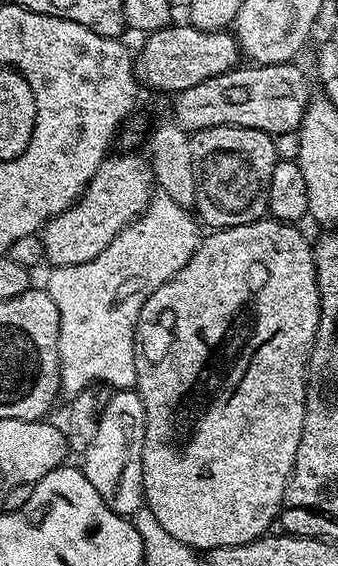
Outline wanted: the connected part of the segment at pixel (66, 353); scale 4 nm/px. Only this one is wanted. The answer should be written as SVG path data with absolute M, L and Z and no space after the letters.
M160 190L152 191L151 200L143 215L122 228L89 262L64 268L52 267L51 277L45 283L45 290L53 298L59 311L59 386L64 397L76 396L90 384L110 386L115 390L135 388L135 327L141 314L141 306L154 288L160 288L167 280L182 270L185 262L195 252L201 239L200 225L191 221L192 213L181 207Z

